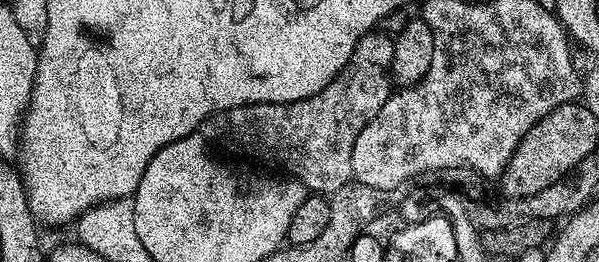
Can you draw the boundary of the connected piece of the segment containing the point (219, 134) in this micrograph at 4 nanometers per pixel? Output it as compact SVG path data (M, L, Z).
M378 29L372 30L358 42L346 67L327 87L320 89L320 93L295 103L249 103L225 113L215 113L202 122L202 138L214 145L230 142L254 159L267 159L275 163L278 166L275 168L298 179L307 192L333 193L340 190L345 183L354 179L352 149L356 145L356 137L360 137L364 125L368 125L368 121L380 113L384 101L388 101L392 94L390 66L394 60L394 39L380 32Z

